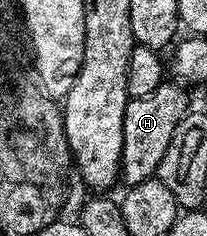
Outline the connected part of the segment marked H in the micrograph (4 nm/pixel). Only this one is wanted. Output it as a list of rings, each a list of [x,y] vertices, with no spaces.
[[[179,84],[158,86],[152,94],[144,98],[132,98],[125,108],[123,117],[123,165],[121,178],[128,187],[154,179],[159,172],[161,156],[175,131],[175,125],[188,113],[184,87]]]

